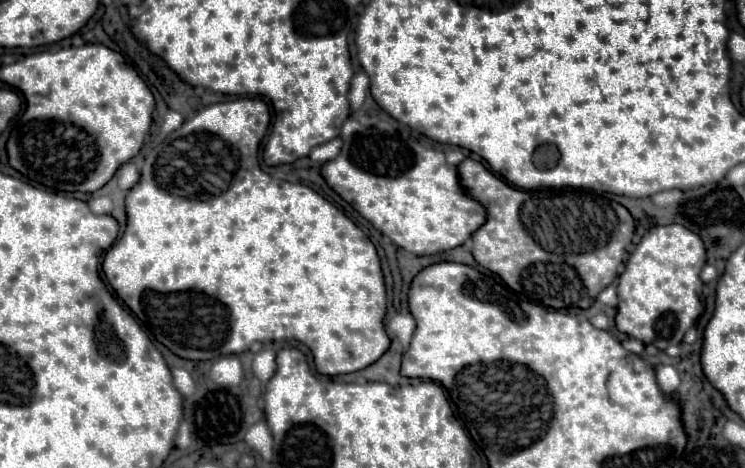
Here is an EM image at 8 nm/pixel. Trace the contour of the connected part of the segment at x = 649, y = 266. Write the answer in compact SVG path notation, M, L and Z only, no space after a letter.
M683 225L649 229L629 255L625 271L619 277L619 303L615 315L617 329L645 345L655 345L661 351L679 345L685 331L703 311L703 305L697 297L697 289L701 287L699 271L703 265L705 247L693 231L685 229Z

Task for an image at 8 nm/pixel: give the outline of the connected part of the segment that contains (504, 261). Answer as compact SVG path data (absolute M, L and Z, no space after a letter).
M465 159L457 167L457 171L461 189L471 199L481 203L487 211L487 221L471 235L471 253L481 267L499 275L509 289L513 289L515 293L525 291L525 297L529 301L543 307L569 311L589 309L595 303L599 291L611 285L613 277L617 275L617 267L623 261L625 247L631 243L631 237L635 233L635 221L623 205L599 193L583 189L513 189L475 159Z

